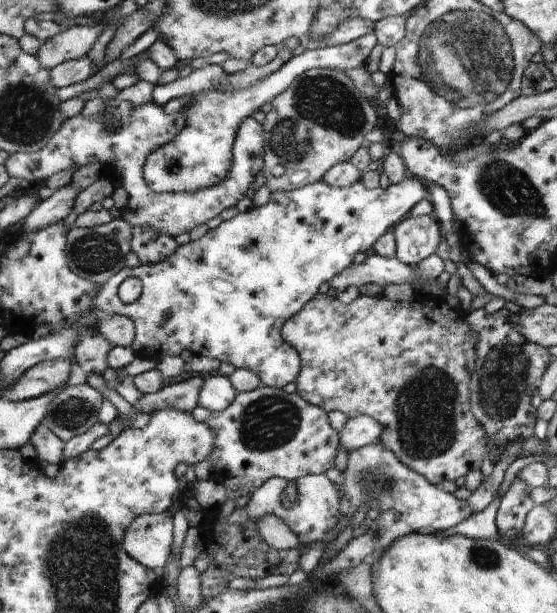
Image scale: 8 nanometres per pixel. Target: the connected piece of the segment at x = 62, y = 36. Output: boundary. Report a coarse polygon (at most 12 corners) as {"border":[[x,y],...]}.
{"border":[[103,20],[63,29],[41,44],[45,69],[87,56]]}

